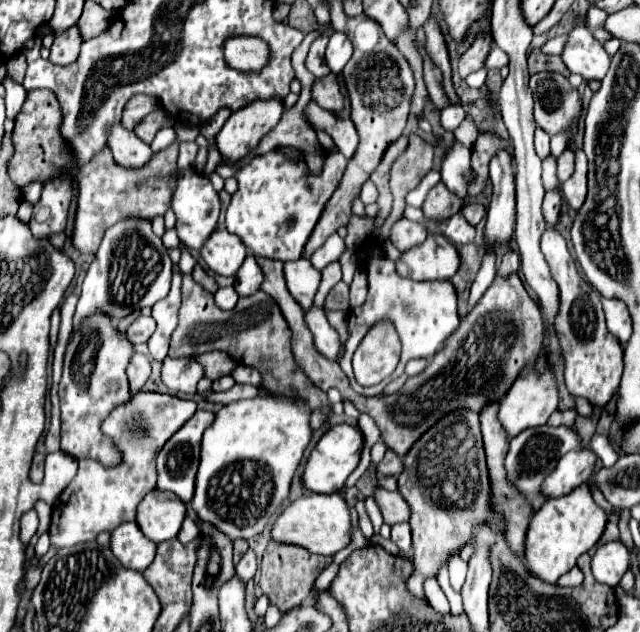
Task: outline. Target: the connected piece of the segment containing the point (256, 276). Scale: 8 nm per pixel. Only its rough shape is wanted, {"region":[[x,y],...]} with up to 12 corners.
{"region":[[247,256],[235,280],[239,296],[259,290],[265,276],[255,256]]}

